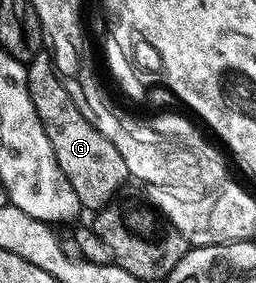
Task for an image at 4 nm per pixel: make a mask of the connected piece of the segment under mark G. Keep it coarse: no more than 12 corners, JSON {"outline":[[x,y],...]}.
{"outline":[[55,62],[27,65],[29,99],[84,210],[116,200],[129,174],[81,115]]}

